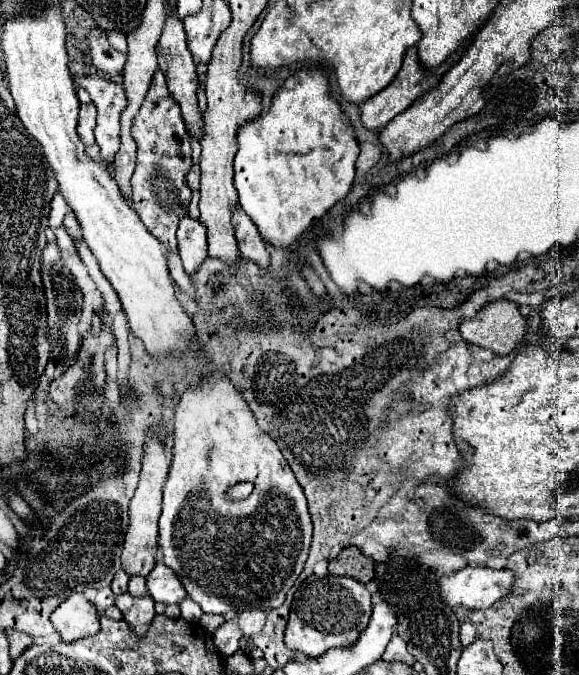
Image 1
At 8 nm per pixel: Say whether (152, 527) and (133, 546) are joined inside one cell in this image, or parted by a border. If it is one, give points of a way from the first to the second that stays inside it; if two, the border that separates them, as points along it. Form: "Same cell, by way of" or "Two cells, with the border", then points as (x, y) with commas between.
Same cell, by way of (141, 535)

